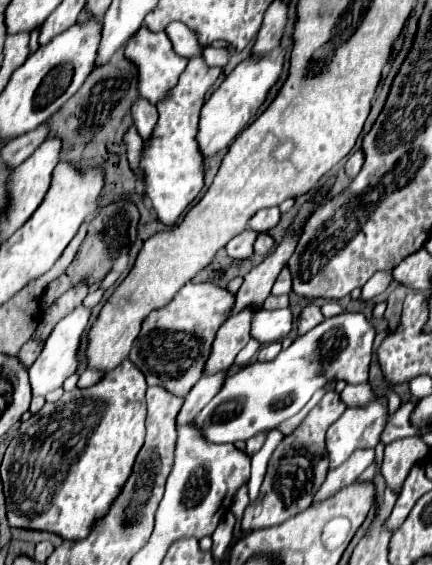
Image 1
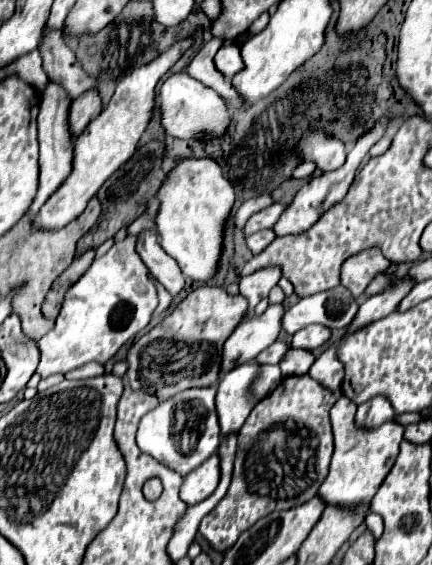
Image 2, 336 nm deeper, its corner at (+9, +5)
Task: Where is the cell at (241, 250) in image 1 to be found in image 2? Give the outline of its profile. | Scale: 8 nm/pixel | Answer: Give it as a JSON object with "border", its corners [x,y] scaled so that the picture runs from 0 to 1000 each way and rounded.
{"border":[[[632,361],[623,368],[609,368],[600,372],[595,379],[586,379],[576,386],[576,393],[567,396],[567,418],[581,418],[600,407],[618,407],[618,404],[632,404],[632,396],[646,389],[646,382],[655,379],[655,372],[664,368],[664,361]]]}

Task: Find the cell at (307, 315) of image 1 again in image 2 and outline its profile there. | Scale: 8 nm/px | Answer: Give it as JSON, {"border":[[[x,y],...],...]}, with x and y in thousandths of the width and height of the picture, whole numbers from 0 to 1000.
{"border":[[[711,577],[701,584],[692,584],[688,591],[678,591],[678,616],[701,616],[701,619],[743,619],[748,612],[757,612],[766,605],[771,591],[766,584],[757,584],[752,577]]]}

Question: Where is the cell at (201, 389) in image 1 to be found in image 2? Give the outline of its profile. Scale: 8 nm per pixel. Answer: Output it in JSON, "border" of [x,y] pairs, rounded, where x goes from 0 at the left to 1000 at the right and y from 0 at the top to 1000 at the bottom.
{"border":[[[627,538],[604,559],[567,563],[516,612],[516,658],[539,655],[558,641],[590,637],[600,623],[623,616],[650,588],[655,556],[655,538]]]}

